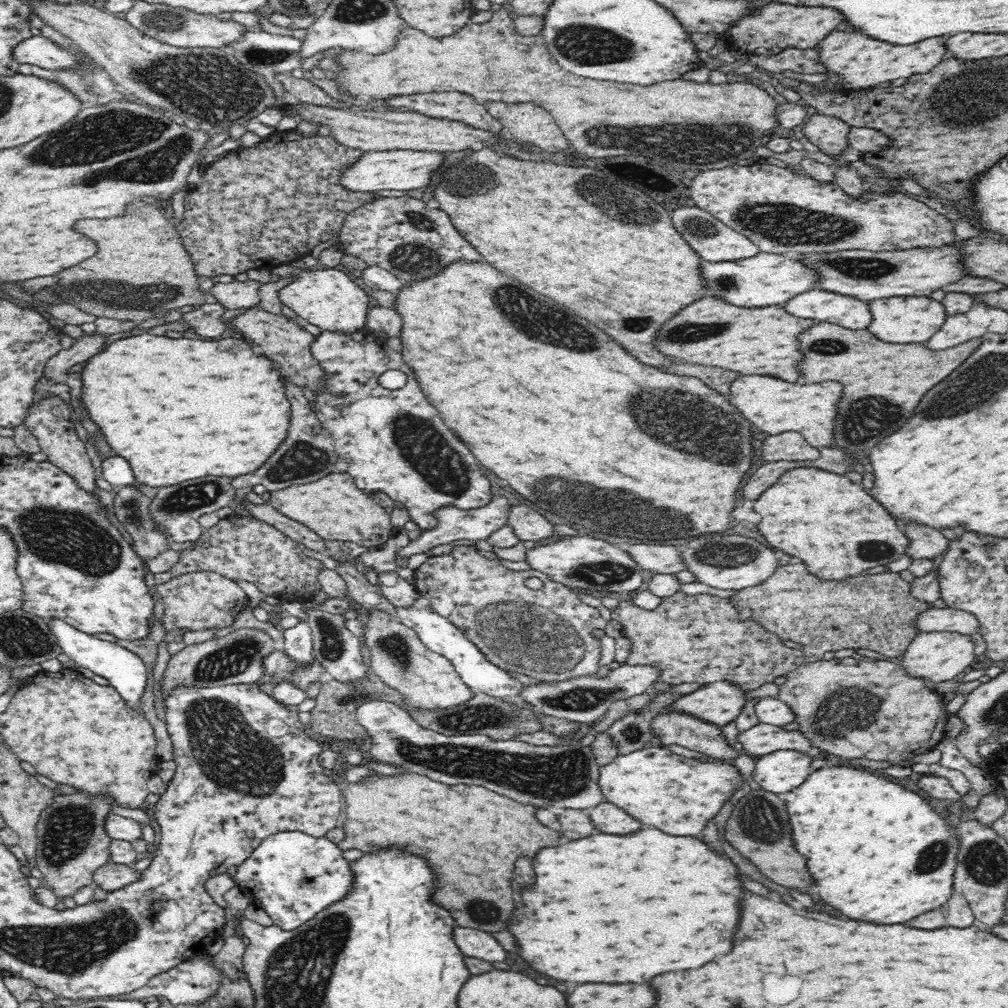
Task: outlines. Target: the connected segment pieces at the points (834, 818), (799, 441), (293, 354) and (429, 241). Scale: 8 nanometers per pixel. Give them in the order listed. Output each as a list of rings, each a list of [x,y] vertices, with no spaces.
[[[840,764],[835,767],[823,767],[818,772],[810,774],[808,780],[790,792],[781,795],[786,808],[788,808],[788,816],[790,816],[790,824],[792,824],[792,840],[794,840],[794,848],[798,854],[802,854],[806,858],[806,868],[810,878],[814,880],[814,892],[816,896],[828,904],[830,908],[834,908],[836,912],[840,912],[842,916],[850,918],[850,920],[858,920],[858,922],[870,922],[870,924],[880,924],[880,926],[890,926],[890,924],[904,924],[912,918],[922,916],[924,912],[941,908],[942,904],[950,900],[953,890],[953,874],[954,866],[956,866],[956,854],[958,852],[958,837],[952,833],[951,829],[946,829],[947,821],[939,814],[934,812],[933,808],[922,797],[909,791],[904,790],[902,786],[894,784],[894,782],[886,782],[882,778],[876,778],[872,774],[866,772],[858,772],[858,770],[850,770],[844,768],[848,764]]]
[[[788,432],[788,434],[778,434],[770,436],[762,442],[760,448],[760,460],[762,462],[776,462],[776,460],[816,460],[818,450],[812,448],[810,444],[804,444],[804,438],[800,434]]]
[[[252,307],[244,314],[234,317],[232,323],[243,336],[251,338],[254,344],[261,346],[264,354],[278,364],[282,374],[292,378],[296,384],[307,384],[315,389],[316,378],[320,376],[320,368],[316,366],[316,359],[312,358],[310,352],[310,342],[313,336],[298,326],[299,321],[288,319],[284,315],[276,315],[266,312],[262,307]]]
[[[410,196],[372,198],[344,216],[338,232],[339,243],[367,266],[389,270],[399,280],[422,280],[440,272],[452,260],[480,260],[480,254],[456,232],[449,216],[433,204]]]

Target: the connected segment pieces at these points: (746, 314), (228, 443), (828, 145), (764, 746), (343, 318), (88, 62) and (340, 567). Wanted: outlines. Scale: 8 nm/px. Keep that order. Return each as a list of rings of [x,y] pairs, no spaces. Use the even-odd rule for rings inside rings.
[[[704,298],[688,304],[670,320],[666,320],[654,333],[650,343],[652,343],[652,350],[679,364],[693,362],[706,366],[720,366],[726,370],[740,372],[744,376],[756,374],[756,376],[772,376],[784,382],[796,382],[796,372],[792,372],[792,364],[796,364],[796,332],[812,324],[814,324],[812,320],[788,316],[788,312],[776,306],[746,310],[746,308],[728,308],[728,304],[720,304],[720,300]]]
[[[142,334],[142,336],[120,338],[120,340],[112,342],[108,348],[98,350],[98,352],[93,353],[84,360],[84,367],[80,371],[80,378],[82,378],[82,396],[80,396],[80,400],[84,404],[86,416],[98,426],[98,430],[104,436],[110,450],[116,456],[122,456],[130,464],[130,468],[134,472],[135,484],[161,489],[183,483],[184,480],[210,476],[210,474],[238,476],[238,474],[254,472],[258,466],[262,466],[272,456],[272,452],[286,438],[290,402],[284,396],[284,388],[282,388],[278,370],[266,358],[256,356],[250,348],[249,344],[243,339],[236,340],[230,337],[226,338],[226,340],[220,340],[220,342],[204,342],[204,340],[200,342],[200,340],[188,340],[188,338],[174,340],[174,338],[166,338],[166,336]]]
[[[813,114],[804,125],[805,136],[825,153],[838,154],[849,144],[846,140],[851,127],[846,120],[831,114]]]
[[[762,722],[739,731],[738,741],[741,750],[753,758],[787,750],[813,752],[812,746],[800,731],[786,731],[782,727]]]
[[[311,268],[299,271],[296,280],[278,290],[280,302],[296,312],[300,321],[310,322],[329,332],[354,333],[358,329],[364,329],[368,297],[368,292],[356,285],[344,270],[337,269]]]
[[[44,22],[44,26],[39,28],[40,36],[52,43],[52,46],[60,48],[64,54],[68,54],[71,61],[68,65],[62,68],[42,68],[34,65],[19,65],[19,73],[24,76],[33,76],[37,79],[44,80],[46,83],[56,84],[58,87],[64,88],[76,102],[80,103],[79,111],[87,110],[92,107],[103,107],[110,103],[128,102],[132,97],[130,94],[120,92],[114,77],[104,68],[104,65],[96,62],[87,52],[84,52],[80,45],[76,44],[67,33],[60,32],[55,24],[48,24]]]
[[[338,558],[335,571],[346,581],[348,593],[356,606],[363,606],[367,610],[382,608],[396,617],[395,606],[385,597],[381,587],[369,583],[366,575],[360,573],[350,559]]]

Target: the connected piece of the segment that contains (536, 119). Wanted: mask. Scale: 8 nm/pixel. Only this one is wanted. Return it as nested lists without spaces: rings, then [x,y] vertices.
[[[488,103],[485,107],[520,144],[539,148],[546,154],[562,152],[570,146],[550,112],[541,106],[534,103]]]

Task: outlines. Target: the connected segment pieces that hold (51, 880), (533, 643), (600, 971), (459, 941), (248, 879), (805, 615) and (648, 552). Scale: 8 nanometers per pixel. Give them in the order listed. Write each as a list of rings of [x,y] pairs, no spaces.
[[[80,792],[58,795],[56,802],[42,814],[37,826],[37,849],[33,860],[42,872],[40,886],[52,890],[58,902],[72,898],[81,888],[88,887],[92,882],[92,872],[109,862],[111,838],[104,833],[104,822],[110,808],[108,798]]]
[[[461,545],[457,546],[450,555],[434,555],[428,556],[424,563],[420,564],[419,568],[413,570],[415,574],[414,585],[419,590],[420,596],[430,601],[431,607],[442,616],[448,617],[454,626],[460,629],[462,636],[467,641],[470,641],[476,645],[476,648],[480,649],[480,652],[484,654],[484,658],[488,662],[494,664],[502,670],[512,673],[519,673],[527,675],[528,677],[535,678],[537,681],[562,681],[567,678],[576,677],[577,675],[593,674],[598,671],[598,665],[600,664],[600,641],[594,638],[590,633],[596,628],[604,629],[607,621],[600,616],[600,612],[597,608],[591,607],[582,603],[582,599],[576,594],[576,590],[565,587],[564,585],[553,583],[548,580],[548,577],[539,575],[542,579],[542,587],[538,590],[533,590],[524,585],[524,581],[531,574],[528,571],[512,571],[498,563],[498,561],[490,560],[483,555],[480,555],[479,551],[474,546]]]
[[[648,828],[644,832],[638,832],[636,836],[588,836],[582,840],[568,842],[564,846],[554,846],[554,848],[542,848],[534,860],[534,884],[522,886],[518,890],[520,904],[514,904],[514,910],[508,912],[506,924],[502,924],[502,930],[508,930],[514,936],[518,956],[536,972],[546,974],[554,980],[568,980],[574,984],[586,984],[586,982],[604,982],[604,984],[644,984],[652,976],[658,976],[662,972],[672,972],[672,970],[688,970],[688,968],[698,968],[704,966],[708,960],[712,960],[716,954],[726,952],[730,938],[732,938],[732,928],[736,928],[736,896],[740,896],[742,884],[734,876],[734,866],[730,860],[724,860],[710,852],[702,842],[694,838],[680,838],[680,836],[668,836],[656,828]]]
[[[456,925],[452,928],[452,939],[464,957],[479,958],[489,963],[504,961],[506,951],[486,931]]]
[[[300,831],[279,832],[267,836],[252,856],[237,868],[236,884],[254,894],[256,904],[266,911],[274,925],[284,932],[292,932],[310,923],[319,912],[354,894],[358,874],[354,874],[355,869],[342,851],[338,843],[326,836],[310,836]]]
[[[796,563],[776,567],[776,570],[764,582],[734,590],[727,598],[728,603],[738,611],[748,608],[752,612],[750,618],[764,630],[782,640],[792,640],[800,644],[805,663],[822,660],[826,652],[836,652],[842,648],[855,651],[866,648],[879,652],[880,656],[887,656],[889,660],[896,661],[919,633],[914,628],[912,618],[920,610],[928,607],[912,599],[908,595],[908,588],[910,588],[909,582],[904,581],[898,573],[890,571],[843,580],[822,580],[810,574],[802,564]]]
[[[630,544],[626,553],[640,566],[641,572],[650,574],[675,574],[684,570],[677,548],[652,544]]]

